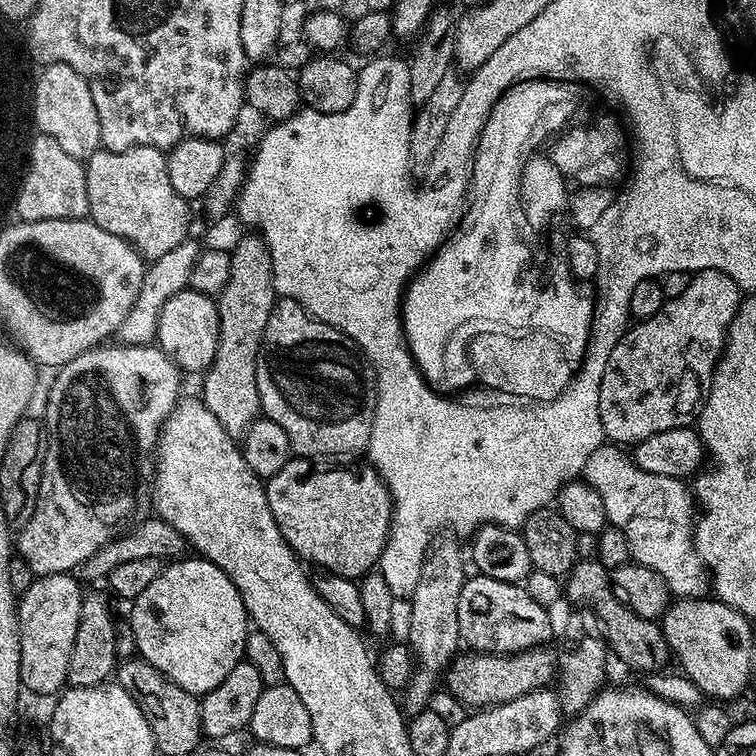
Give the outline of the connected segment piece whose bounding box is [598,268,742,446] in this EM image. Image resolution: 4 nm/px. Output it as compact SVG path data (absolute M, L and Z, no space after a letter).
M713 268L695 273L689 279L686 290L678 298L665 300L663 306L650 318L633 323L617 342L606 370L602 374L602 386L598 390L598 414L602 420L605 437L613 445L635 446L650 434L662 434L662 430L687 428L700 415L700 408L710 390L716 363L724 355L724 342L734 314L740 308L742 290L726 274Z

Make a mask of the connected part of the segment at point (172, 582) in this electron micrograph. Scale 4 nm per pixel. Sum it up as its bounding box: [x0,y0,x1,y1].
[130,558,250,698]

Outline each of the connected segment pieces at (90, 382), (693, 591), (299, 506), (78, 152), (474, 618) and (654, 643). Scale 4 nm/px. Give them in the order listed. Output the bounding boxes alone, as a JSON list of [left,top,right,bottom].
[[14,342,181,577],[582,442,710,598],[264,458,392,578],[32,66,101,162],[458,574,552,656],[562,560,670,674]]

